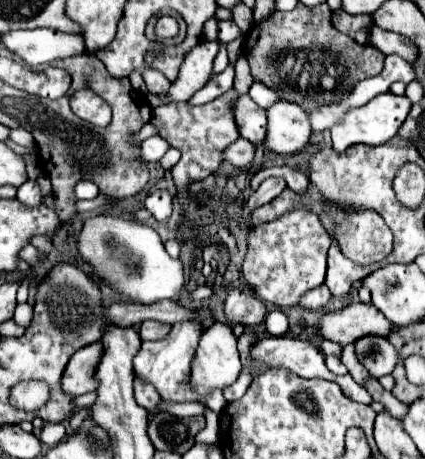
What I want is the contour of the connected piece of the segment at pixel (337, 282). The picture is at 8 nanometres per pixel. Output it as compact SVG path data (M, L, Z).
M333 240L331 248L329 248L329 266L327 266L325 284L329 286L333 296L345 296L351 290L353 282L367 278L367 274L371 274L375 270L377 270L377 266L357 266L355 262L347 260L341 254L339 244Z

